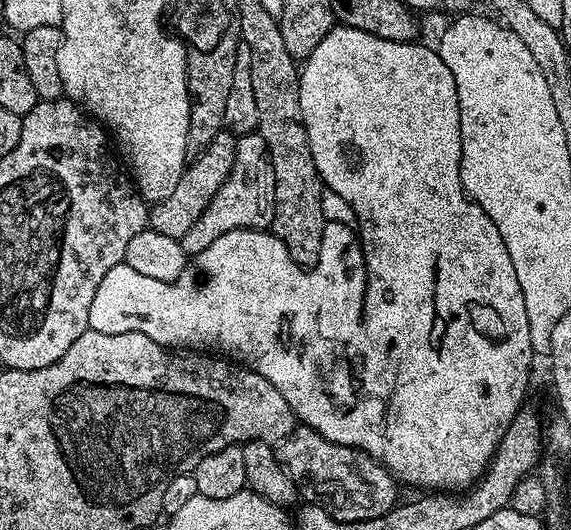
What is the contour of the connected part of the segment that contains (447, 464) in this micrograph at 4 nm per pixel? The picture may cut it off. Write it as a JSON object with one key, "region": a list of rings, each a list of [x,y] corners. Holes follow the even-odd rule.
{"region":[[[339,23],[336,24],[334,29],[329,31],[329,35],[325,35],[325,39],[321,39],[321,43],[317,43],[317,47],[313,47],[313,51],[302,62],[299,74],[301,115],[309,135],[309,147],[313,151],[319,166],[319,180],[323,182],[330,192],[332,189],[351,208],[348,210],[350,210],[353,216],[357,219],[362,219],[368,240],[369,260],[366,266],[368,267],[367,285],[369,292],[366,293],[366,299],[368,299],[369,317],[363,328],[359,329],[359,357],[351,357],[351,365],[311,365],[311,349],[287,349],[287,325],[279,325],[279,309],[271,309],[271,269],[279,269],[279,261],[287,261],[288,259],[289,263],[293,263],[293,267],[297,267],[298,264],[289,255],[285,243],[278,240],[274,232],[267,229],[238,229],[237,231],[229,231],[225,235],[221,235],[221,239],[213,239],[213,243],[209,243],[209,247],[205,247],[205,251],[194,254],[193,261],[195,261],[195,266],[192,264],[190,267],[187,267],[175,281],[151,279],[148,275],[141,275],[140,272],[133,271],[133,268],[127,264],[113,267],[113,271],[109,271],[109,275],[105,275],[105,279],[101,279],[101,287],[97,287],[97,295],[93,295],[93,303],[89,307],[89,327],[93,331],[101,331],[102,333],[140,333],[141,335],[149,335],[149,339],[153,339],[161,346],[176,347],[175,345],[180,345],[181,348],[187,349],[183,351],[215,351],[215,348],[219,348],[218,352],[220,354],[233,359],[233,351],[229,351],[231,349],[231,317],[223,317],[223,309],[231,309],[231,293],[247,293],[247,327],[239,325],[239,343],[237,343],[237,356],[234,360],[242,363],[246,368],[252,369],[257,375],[269,379],[269,383],[273,383],[273,387],[277,387],[277,391],[281,391],[281,395],[285,395],[285,403],[289,403],[289,407],[294,411],[296,422],[308,425],[310,429],[317,431],[325,439],[329,439],[333,443],[341,443],[345,447],[353,447],[354,449],[359,449],[362,453],[368,453],[374,461],[381,463],[391,472],[391,476],[395,478],[396,482],[402,483],[404,486],[406,486],[405,484],[420,485],[423,488],[420,490],[423,491],[466,491],[483,476],[483,472],[486,471],[487,464],[491,461],[491,456],[497,451],[497,447],[501,443],[509,423],[515,417],[520,416],[521,410],[519,408],[523,405],[523,396],[526,395],[527,384],[531,381],[531,357],[533,358],[533,350],[529,343],[529,315],[525,315],[525,295],[521,295],[521,283],[517,283],[517,271],[513,271],[513,259],[509,259],[509,251],[505,248],[505,239],[501,239],[501,231],[497,231],[497,227],[493,227],[493,219],[489,219],[489,215],[485,215],[485,211],[481,211],[479,204],[471,200],[467,196],[467,192],[463,190],[461,175],[459,174],[461,119],[459,118],[459,104],[457,103],[457,83],[453,83],[453,71],[449,71],[449,67],[445,67],[441,55],[432,46],[430,49],[427,45],[419,44],[381,39],[377,35],[369,35],[365,31]],[[271,349],[277,349],[281,353],[281,357],[277,359],[277,365],[273,369],[271,369],[271,357],[265,357]]]}

